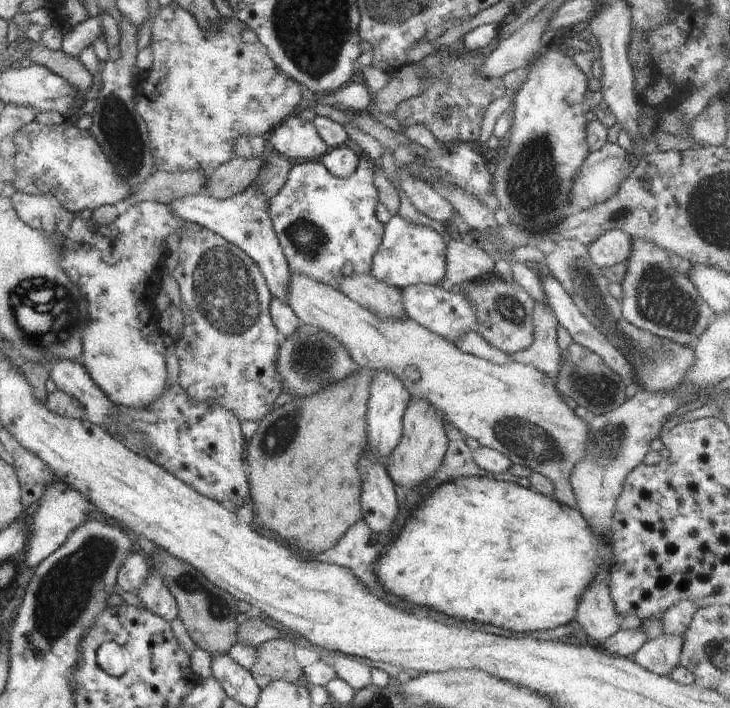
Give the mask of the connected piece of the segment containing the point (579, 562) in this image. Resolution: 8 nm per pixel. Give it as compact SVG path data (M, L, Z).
M472 476L440 484L436 490L430 492L424 498L420 508L414 512L414 516L410 516L408 524L404 524L400 534L388 546L384 546L384 550L378 556L377 564L374 564L374 574L377 574L378 582L384 586L384 590L390 592L392 596L406 599L406 602L422 606L422 608L435 610L440 617L488 623L504 628L504 630L524 633L558 628L574 620L582 592L586 590L590 580L596 576L598 568L606 564L609 564L611 568L613 561L610 543L604 542L600 536L590 532L588 522L584 520L577 507L568 508L558 502L553 495L545 495L516 483Z

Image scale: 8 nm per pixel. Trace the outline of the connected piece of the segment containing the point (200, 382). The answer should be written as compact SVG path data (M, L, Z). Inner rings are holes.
M203 227L202 230L192 230L184 228L179 231L182 239L179 241L178 266L174 269L172 277L176 279L178 288L180 288L180 310L184 314L184 330L180 332L180 338L175 340L175 354L178 357L178 364L180 366L180 373L178 376L179 384L184 388L184 392L188 394L188 398L192 402L206 402L213 404L220 404L226 410L234 412L234 416L238 418L239 422L242 420L252 420L252 422L261 421L274 407L276 398L284 391L284 384L282 384L282 376L278 376L276 370L276 360L278 360L278 348L280 346L281 337L278 334L276 326L270 316L269 306L271 303L271 294L266 284L266 280L258 266L252 258L245 252L242 252L235 244L230 244L224 240L222 236L214 234L212 230Z

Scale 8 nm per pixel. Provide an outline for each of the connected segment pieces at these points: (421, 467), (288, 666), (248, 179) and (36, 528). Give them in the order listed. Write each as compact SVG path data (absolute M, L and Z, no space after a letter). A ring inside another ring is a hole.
M412 397L402 422L402 440L392 450L392 454L388 454L383 459L382 463L392 482L409 492L438 470L447 449L448 438L444 430L443 420L437 418L436 408L426 398Z
M281 635L257 647L258 660L250 671L261 689L274 680L283 680L290 684L303 681L303 669L294 657L296 648L294 643Z
M234 156L209 173L202 193L216 200L232 198L244 192L256 180L264 165L264 157L240 158Z
M58 480L54 481L54 484L50 484L40 498L40 506L32 516L32 524L26 525L28 544L24 549L25 564L28 567L37 567L42 560L58 550L68 535L76 527L86 522L88 513L92 509L94 509L93 505L86 494L82 494L82 492L62 484Z

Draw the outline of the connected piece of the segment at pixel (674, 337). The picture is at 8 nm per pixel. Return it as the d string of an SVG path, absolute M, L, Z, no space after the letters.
M642 238L631 241L628 266L621 282L623 296L620 302L623 317L640 330L681 345L692 346L714 318L714 310L700 298L689 276L672 267L671 254L664 248Z

